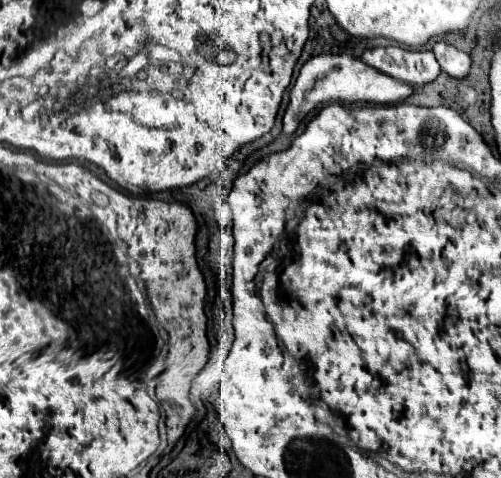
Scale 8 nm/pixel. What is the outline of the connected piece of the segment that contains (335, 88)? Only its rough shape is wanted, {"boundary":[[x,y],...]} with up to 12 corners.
{"boundary":[[350,54],[310,58],[290,90],[282,136],[326,102],[410,96]]}

